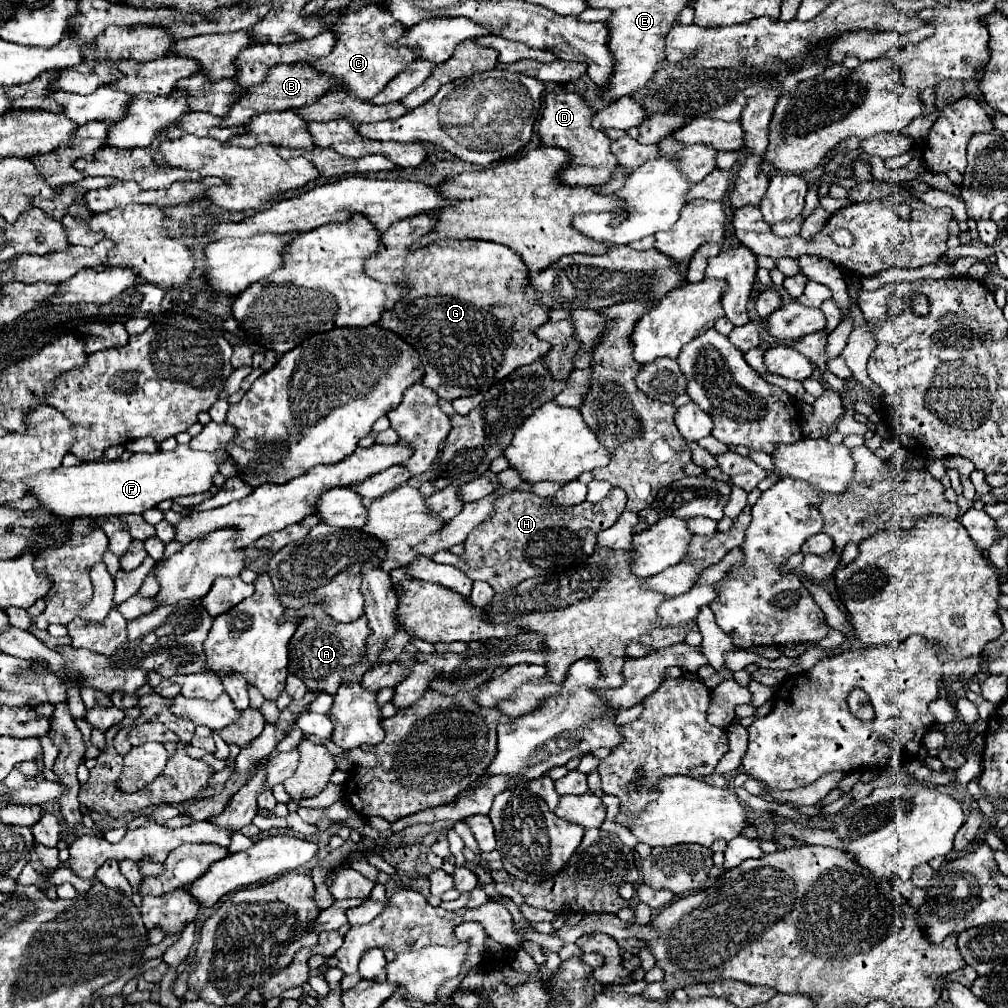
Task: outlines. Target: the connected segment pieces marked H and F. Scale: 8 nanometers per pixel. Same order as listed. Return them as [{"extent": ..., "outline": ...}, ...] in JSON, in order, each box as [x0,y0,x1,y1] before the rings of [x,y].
[{"extent":[432,489,626,593],"outline":[[[514,489],[504,493],[498,499],[498,511],[494,511],[482,527],[468,535],[462,555],[442,549],[434,553],[432,559],[436,563],[448,563],[462,569],[472,581],[486,581],[496,593],[510,591],[524,579],[570,571],[570,567],[586,563],[586,559],[594,553],[596,535],[616,523],[624,505],[626,493],[622,489],[612,489],[602,503],[584,501],[566,509],[558,509],[552,499],[548,501],[548,497]]]},{"extent":[26,445,232,519],"outline":[[[176,445],[172,451],[134,453],[126,461],[94,461],[78,467],[62,465],[54,471],[42,471],[26,479],[26,485],[28,493],[36,495],[42,507],[54,515],[70,519],[144,513],[164,499],[206,493],[214,485],[214,477],[220,473],[222,461],[232,463],[232,455],[226,445],[220,445],[216,451],[196,451],[190,445]]]}]

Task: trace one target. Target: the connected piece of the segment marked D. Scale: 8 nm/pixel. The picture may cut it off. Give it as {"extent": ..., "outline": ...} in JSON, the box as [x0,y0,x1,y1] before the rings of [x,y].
{"extent":[538,93,618,185],"outline":[[[548,93],[544,99],[544,111],[538,125],[538,133],[542,145],[562,147],[572,153],[572,163],[566,171],[562,171],[562,183],[570,185],[604,185],[612,177],[614,169],[618,167],[618,159],[610,151],[612,139],[592,127],[592,117],[596,111],[580,93]]]}

